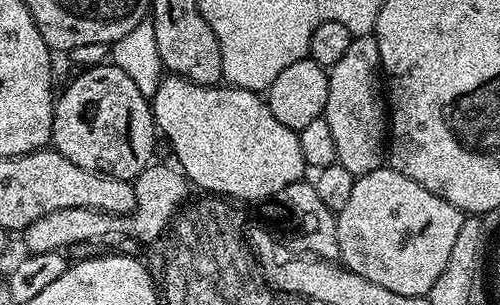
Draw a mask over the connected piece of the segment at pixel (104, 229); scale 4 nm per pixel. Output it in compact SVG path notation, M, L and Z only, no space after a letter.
M152 162L139 176L134 177L132 183L136 206L129 216L115 216L91 208L56 210L52 214L46 214L44 218L38 218L24 229L21 236L26 243L25 251L32 253L66 250L71 244L85 240L98 242L101 236L110 236L113 232L123 232L123 237L137 240L142 246L150 246L155 240L161 239L176 213L187 203L186 195L192 192L192 188L177 167L169 168L166 164L158 163Z

